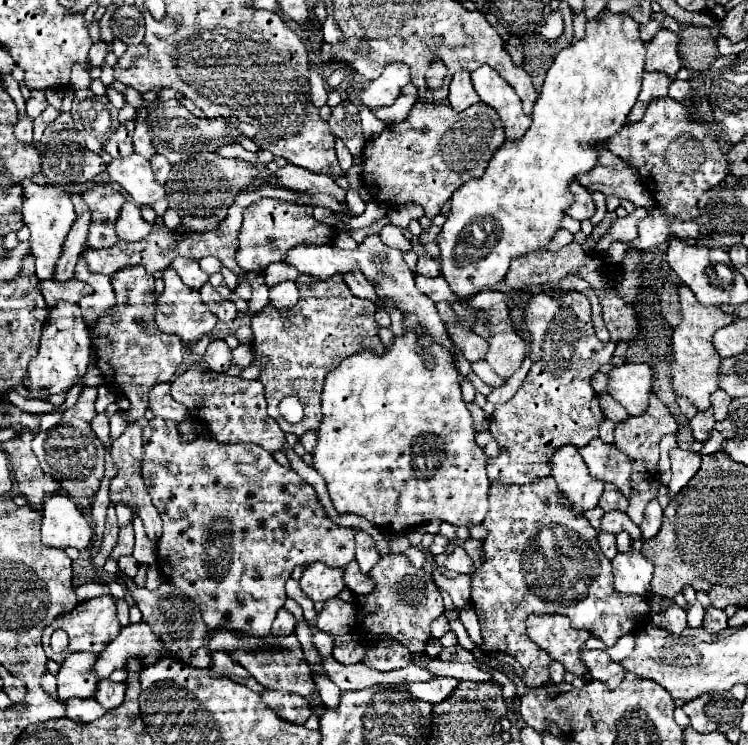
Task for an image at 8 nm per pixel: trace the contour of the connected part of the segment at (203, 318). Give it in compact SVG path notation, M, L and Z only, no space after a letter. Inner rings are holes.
M166 268L162 272L162 280L164 280L164 292L158 296L156 300L156 324L158 328L162 328L162 332L174 332L182 342L196 342L202 336L210 334L212 328L218 324L216 316L202 304L200 300L200 292L198 290L190 290L180 276L176 274L174 268Z

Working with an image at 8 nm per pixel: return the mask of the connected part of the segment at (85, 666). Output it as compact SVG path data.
M74 652L62 664L56 680L58 680L58 698L68 700L72 696L92 698L98 690L100 678L94 674L94 664L98 654L92 652Z

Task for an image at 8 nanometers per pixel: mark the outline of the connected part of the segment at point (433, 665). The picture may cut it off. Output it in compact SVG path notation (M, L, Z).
M432 658L426 668L434 674L450 676L456 680L470 680L470 682L490 682L492 674L484 672L476 664L462 664L462 662L442 662L438 658Z

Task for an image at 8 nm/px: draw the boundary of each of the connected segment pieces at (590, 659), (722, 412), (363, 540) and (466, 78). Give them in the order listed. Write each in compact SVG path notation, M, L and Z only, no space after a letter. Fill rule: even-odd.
M584 650L580 658L586 664L592 680L604 682L610 690L620 686L622 676L624 676L624 668L618 662L614 662L606 650Z
M716 390L712 396L710 396L710 402L712 402L712 410L714 410L714 418L716 420L722 420L728 412L728 406L732 402L732 398L724 392L724 390Z
M356 532L356 562L360 564L360 570L368 574L378 560L380 560L380 554L374 548L372 538L366 532Z
M458 72L458 76L452 78L448 102L450 102L450 106L456 112L462 112L462 110L470 108L472 104L480 102L480 98L476 96L476 90L474 90L474 86L470 82L470 74L468 72Z

